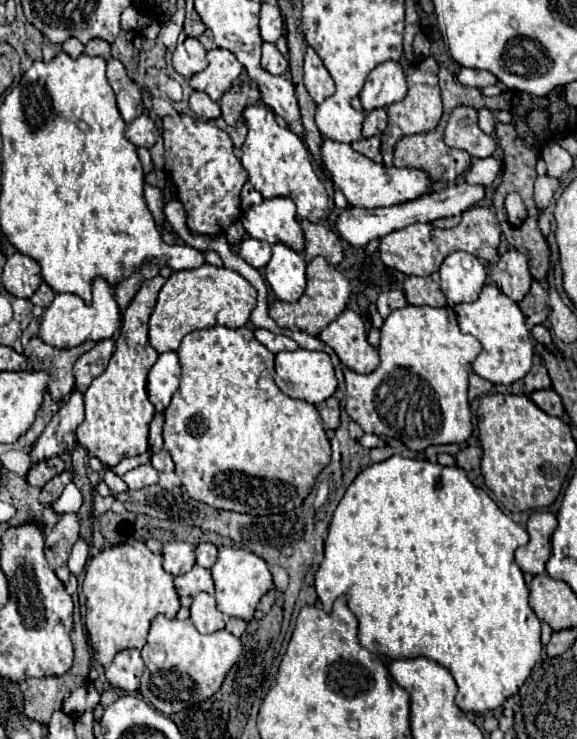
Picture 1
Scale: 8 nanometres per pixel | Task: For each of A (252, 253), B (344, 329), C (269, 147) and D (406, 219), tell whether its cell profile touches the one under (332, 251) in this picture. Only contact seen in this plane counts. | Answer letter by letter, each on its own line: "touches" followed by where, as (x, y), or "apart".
A: apart
B: apart
C: touches (312, 222)
D: touches (337, 232)

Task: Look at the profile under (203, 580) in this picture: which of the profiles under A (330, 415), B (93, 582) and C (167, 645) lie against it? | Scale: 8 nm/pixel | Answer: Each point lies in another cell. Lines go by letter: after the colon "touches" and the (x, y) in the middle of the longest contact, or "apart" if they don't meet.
A: apart
B: touches (175, 588)
C: apart

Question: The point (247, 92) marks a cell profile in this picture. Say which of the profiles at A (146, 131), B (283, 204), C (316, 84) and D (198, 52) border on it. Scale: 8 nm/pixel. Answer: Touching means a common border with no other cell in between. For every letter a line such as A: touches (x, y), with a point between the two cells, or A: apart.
A: apart
B: apart
C: apart
D: apart

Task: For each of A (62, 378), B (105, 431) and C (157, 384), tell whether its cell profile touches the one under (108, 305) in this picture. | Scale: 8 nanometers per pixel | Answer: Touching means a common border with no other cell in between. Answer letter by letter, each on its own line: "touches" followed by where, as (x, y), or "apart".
A: touches (63, 348)
B: touches (119, 326)
C: apart

